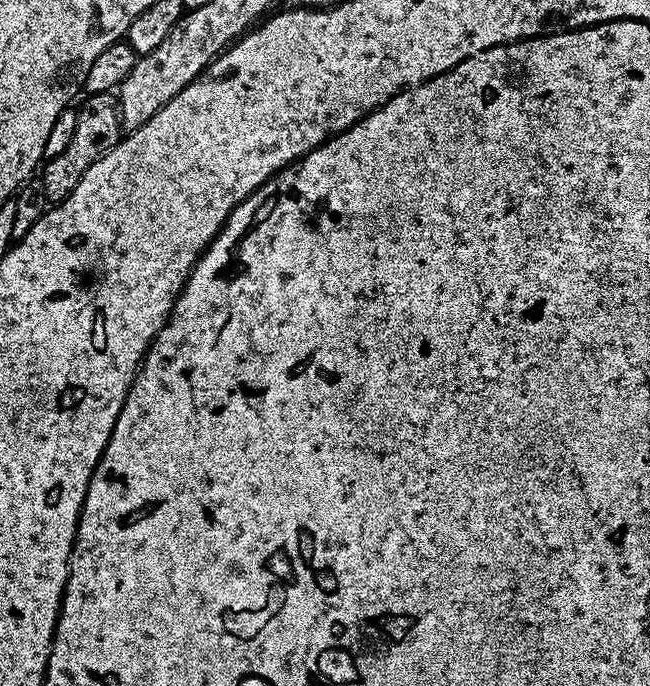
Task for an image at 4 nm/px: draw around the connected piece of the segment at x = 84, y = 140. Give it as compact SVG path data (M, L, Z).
M93 92L87 99L84 105L79 105L76 113L74 138L66 142L66 150L62 150L62 154L51 157L43 165L42 187L45 201L62 202L67 196L71 196L74 186L82 182L82 174L86 174L86 170L90 170L90 166L94 166L98 158L105 156L122 139L117 97L110 92Z

